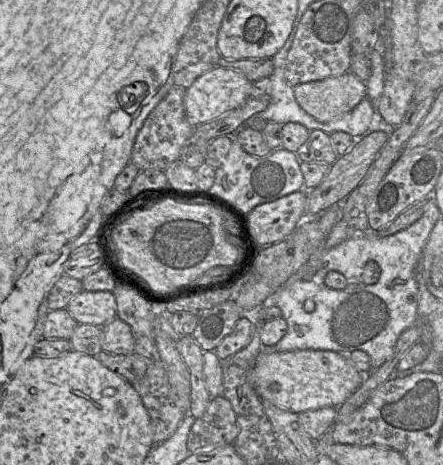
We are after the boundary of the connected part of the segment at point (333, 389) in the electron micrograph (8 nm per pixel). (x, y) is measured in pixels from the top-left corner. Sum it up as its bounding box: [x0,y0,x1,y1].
[249,349,362,414]

